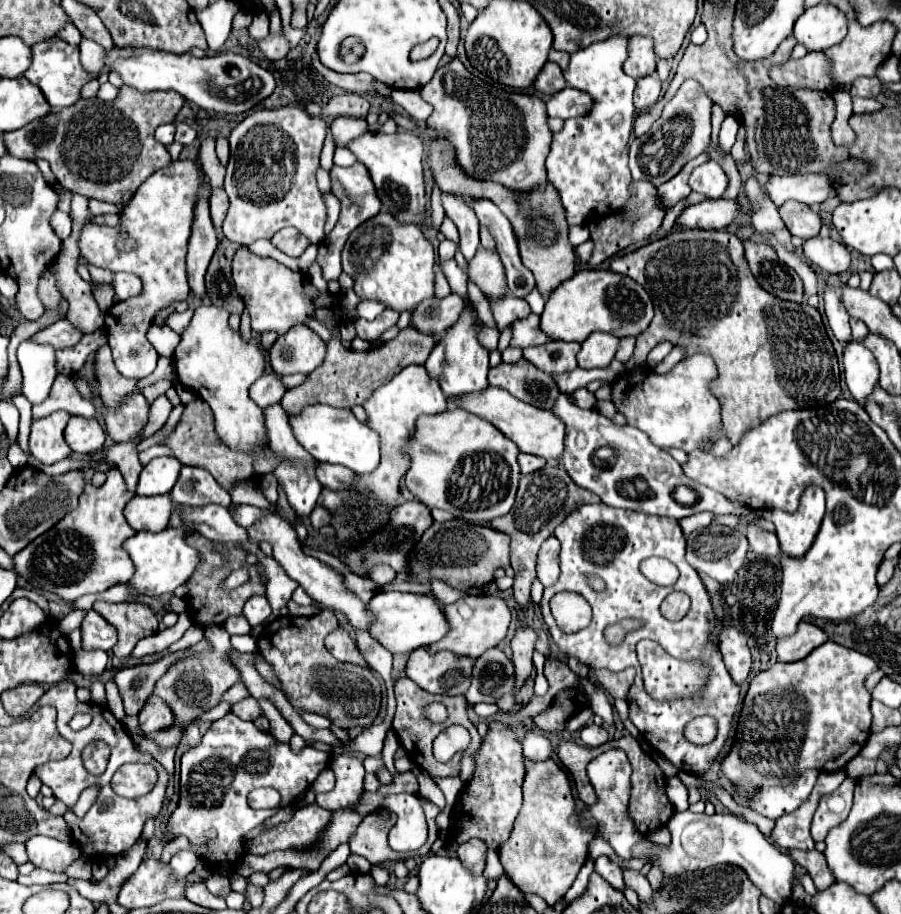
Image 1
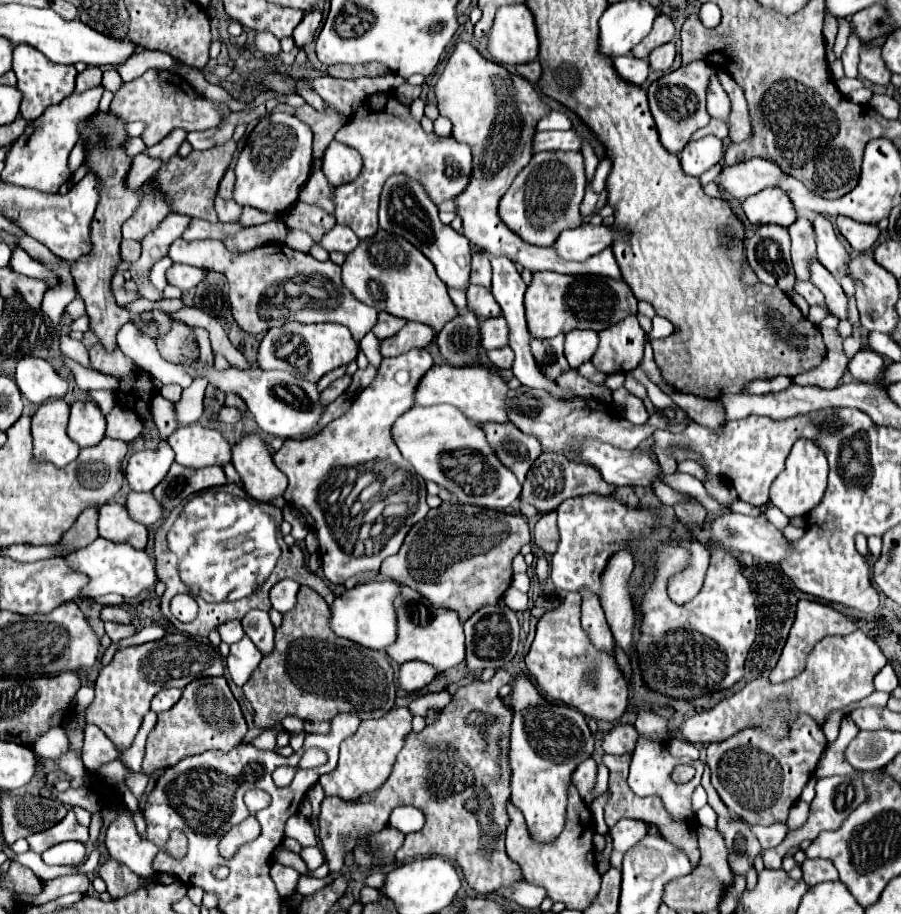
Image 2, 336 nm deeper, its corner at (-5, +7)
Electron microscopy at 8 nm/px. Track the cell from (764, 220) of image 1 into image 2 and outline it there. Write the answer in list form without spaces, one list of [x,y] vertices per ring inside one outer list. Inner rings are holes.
[[[712,77],[712,85],[708,89],[708,113],[710,117],[730,125],[730,99],[716,77]]]

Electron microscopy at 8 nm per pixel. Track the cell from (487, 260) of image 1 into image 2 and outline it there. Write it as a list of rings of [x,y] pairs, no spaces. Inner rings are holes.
[[[470,285],[468,291],[466,291],[466,297],[468,297],[468,307],[478,315],[478,317],[498,317],[502,315],[502,309],[500,305],[496,303],[496,299],[492,297],[490,289],[484,289],[480,285]]]

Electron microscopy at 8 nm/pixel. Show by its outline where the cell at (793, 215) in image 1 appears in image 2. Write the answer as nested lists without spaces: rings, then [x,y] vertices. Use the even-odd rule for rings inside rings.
[[[778,187],[764,189],[764,191],[748,197],[742,203],[742,209],[744,209],[748,221],[756,223],[756,225],[776,223],[782,227],[790,227],[798,219],[798,213],[796,213],[792,201]]]

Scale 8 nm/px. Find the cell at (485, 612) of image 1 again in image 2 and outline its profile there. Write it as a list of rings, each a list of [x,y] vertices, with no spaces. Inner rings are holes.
[[[402,587],[402,595],[394,605],[398,609],[398,639],[386,649],[392,661],[402,665],[416,659],[434,665],[438,671],[446,671],[464,661],[464,629],[452,609],[432,607],[424,597],[420,597],[420,593],[410,587]]]

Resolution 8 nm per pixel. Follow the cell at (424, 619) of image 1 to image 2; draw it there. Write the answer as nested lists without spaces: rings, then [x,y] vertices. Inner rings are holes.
[[[368,581],[340,595],[332,605],[332,631],[338,637],[346,637],[370,649],[386,649],[396,641],[396,609],[394,599],[400,595],[400,585],[396,581]]]

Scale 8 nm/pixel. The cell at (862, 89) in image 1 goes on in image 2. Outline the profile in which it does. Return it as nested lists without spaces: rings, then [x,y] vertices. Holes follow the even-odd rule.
[[[850,35],[848,39],[848,47],[842,53],[842,63],[844,63],[844,73],[846,77],[858,77],[858,63],[860,63],[860,49],[862,49],[862,41],[856,39],[854,35]]]

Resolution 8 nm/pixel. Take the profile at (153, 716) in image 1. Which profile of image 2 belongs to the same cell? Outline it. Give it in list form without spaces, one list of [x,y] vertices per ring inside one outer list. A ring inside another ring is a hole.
[[[162,689],[154,699],[152,699],[152,711],[162,713],[168,711],[174,703],[178,703],[182,691],[180,689]]]

